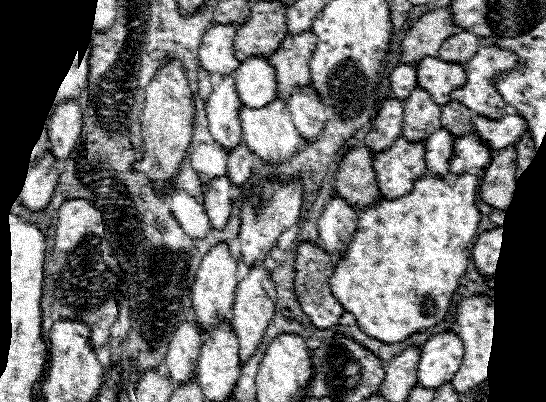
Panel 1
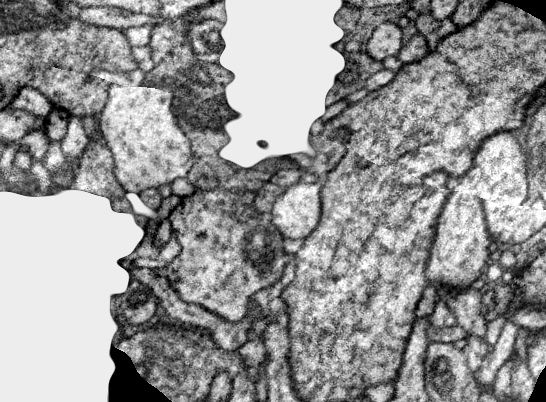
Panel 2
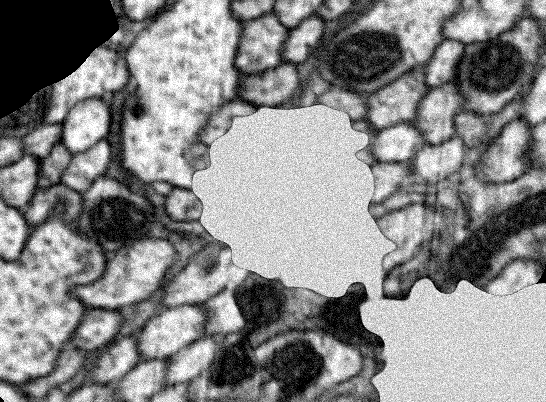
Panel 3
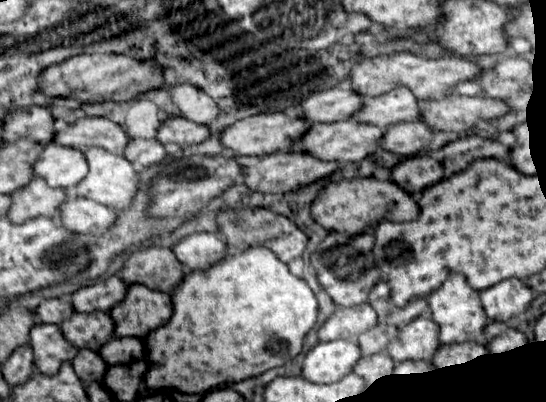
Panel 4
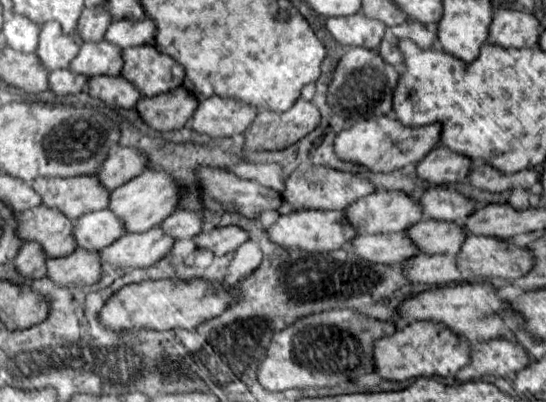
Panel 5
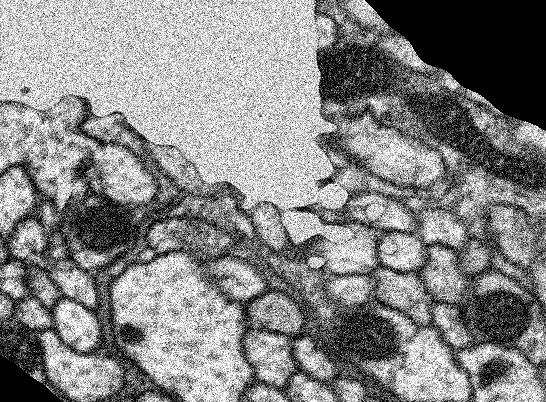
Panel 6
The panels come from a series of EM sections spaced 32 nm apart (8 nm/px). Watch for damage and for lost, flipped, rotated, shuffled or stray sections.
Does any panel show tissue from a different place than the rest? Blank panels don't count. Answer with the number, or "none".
2

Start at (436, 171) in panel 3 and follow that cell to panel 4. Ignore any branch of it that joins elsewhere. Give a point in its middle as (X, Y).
(28, 120)

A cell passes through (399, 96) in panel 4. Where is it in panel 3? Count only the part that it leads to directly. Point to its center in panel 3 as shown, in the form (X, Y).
(139, 387)

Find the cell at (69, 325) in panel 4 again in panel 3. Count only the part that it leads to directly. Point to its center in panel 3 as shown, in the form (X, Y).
(291, 8)

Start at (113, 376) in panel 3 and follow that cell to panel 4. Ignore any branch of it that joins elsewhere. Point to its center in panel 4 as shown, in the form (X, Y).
(403, 137)

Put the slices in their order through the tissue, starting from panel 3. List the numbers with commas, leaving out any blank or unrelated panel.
3, 5, 6, 1, 4

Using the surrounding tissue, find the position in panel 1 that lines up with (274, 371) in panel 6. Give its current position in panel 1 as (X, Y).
(411, 162)

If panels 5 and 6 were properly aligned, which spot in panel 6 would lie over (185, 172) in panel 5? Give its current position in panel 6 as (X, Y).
(292, 251)

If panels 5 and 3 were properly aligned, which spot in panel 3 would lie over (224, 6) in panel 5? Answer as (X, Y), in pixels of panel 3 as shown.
(166, 36)

